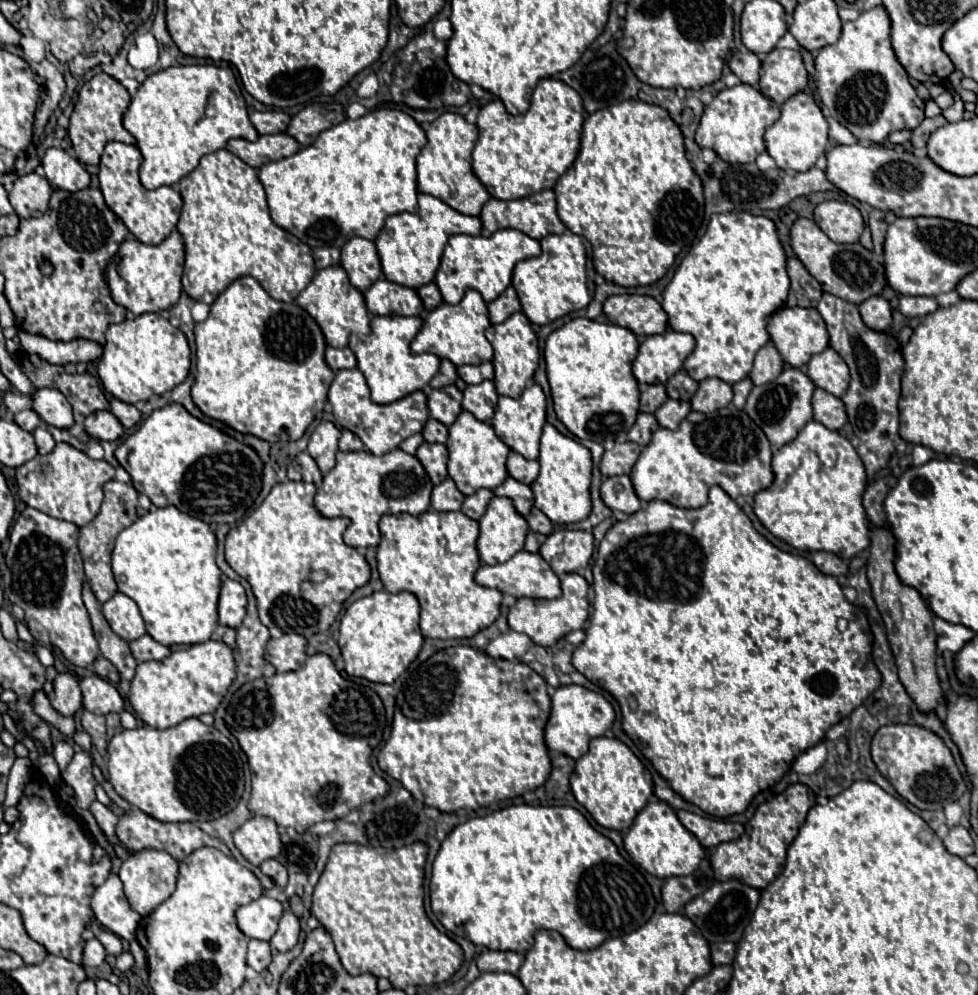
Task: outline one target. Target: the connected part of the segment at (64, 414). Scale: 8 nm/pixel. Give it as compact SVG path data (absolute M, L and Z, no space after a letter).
M40 388L40 390L36 390L32 394L32 408L50 426L68 430L70 424L74 424L72 406L68 404L66 396L56 388Z

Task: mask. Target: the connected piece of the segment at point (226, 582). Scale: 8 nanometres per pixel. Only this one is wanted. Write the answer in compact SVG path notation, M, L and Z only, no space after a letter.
M228 576L222 578L218 614L220 614L220 624L230 628L238 628L246 616L246 592L242 584L230 580Z

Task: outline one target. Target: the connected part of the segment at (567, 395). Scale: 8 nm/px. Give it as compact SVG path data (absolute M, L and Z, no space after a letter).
M574 318L548 336L544 358L554 410L574 436L594 442L628 440L628 428L632 428L640 412L638 380L632 374L636 354L636 334L618 324Z

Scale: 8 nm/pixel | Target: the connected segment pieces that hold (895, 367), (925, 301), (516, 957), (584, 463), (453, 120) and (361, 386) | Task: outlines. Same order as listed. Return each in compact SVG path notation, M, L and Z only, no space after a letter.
M824 294L818 310L828 326L830 346L846 360L852 380L850 388L844 394L842 402L846 404L848 420L858 438L858 454L866 466L868 476L874 476L878 470L888 466L890 456L894 454L896 444L900 444L900 414L898 414L898 398L900 398L900 378L904 372L904 358L900 344L894 336L886 332L876 332L862 322L858 306L838 296Z
M902 296L900 300L900 312L908 318L926 316L934 310L938 310L938 302L932 296Z
M482 950L480 956L476 958L480 972L510 972L510 974L516 974L522 962L524 962L524 954L496 952L496 950Z
M552 424L544 426L540 440L540 474L532 482L534 506L542 510L554 524L572 524L588 518L592 510L590 482L592 482L592 456L570 436L560 434Z
M444 112L428 126L426 136L428 136L428 144L422 148L416 160L418 190L440 198L442 202L446 202L448 206L452 206L462 214L478 216L482 206L490 200L490 194L472 170L472 148L478 140L476 124L466 122L464 116L460 114Z
M358 368L350 370L338 370L334 382L330 384L328 400L332 404L332 412L336 422L360 436L366 450L380 456L390 450L396 450L402 440L410 438L416 432L422 432L424 424L428 422L428 406L426 406L426 394L422 390L416 390L392 404L374 404L370 400L370 388L364 380L364 374Z

